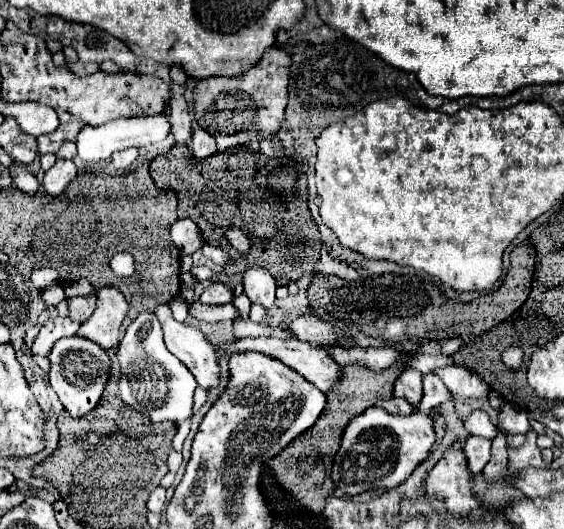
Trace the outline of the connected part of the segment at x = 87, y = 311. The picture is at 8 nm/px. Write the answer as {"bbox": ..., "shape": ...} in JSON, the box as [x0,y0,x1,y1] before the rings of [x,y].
{"bbox":[67,293,97,323],"shape":[[[95,293],[67,299],[67,303],[69,303],[69,313],[71,313],[69,317],[73,317],[77,323],[87,321],[87,319],[93,315],[93,311],[95,311],[95,301],[97,301],[97,295],[95,295]]]}

